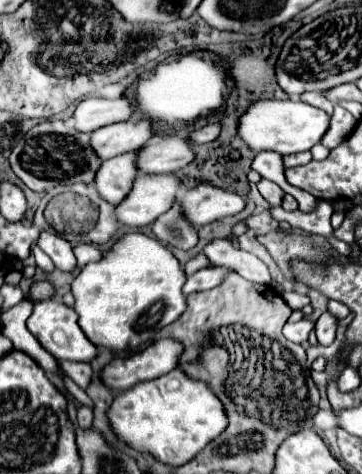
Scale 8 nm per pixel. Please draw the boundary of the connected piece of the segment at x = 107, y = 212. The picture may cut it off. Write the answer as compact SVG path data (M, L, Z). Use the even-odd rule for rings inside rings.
M101 197L101 207L99 207L99 221L97 221L97 225L95 225L89 233L85 233L85 235L77 235L77 237L65 235L65 237L67 237L69 241L71 241L71 239L77 239L77 241L87 241L87 243L103 245L103 243L107 243L107 241L115 235L117 229L119 229L119 221L115 219L115 205L107 203L107 201Z

